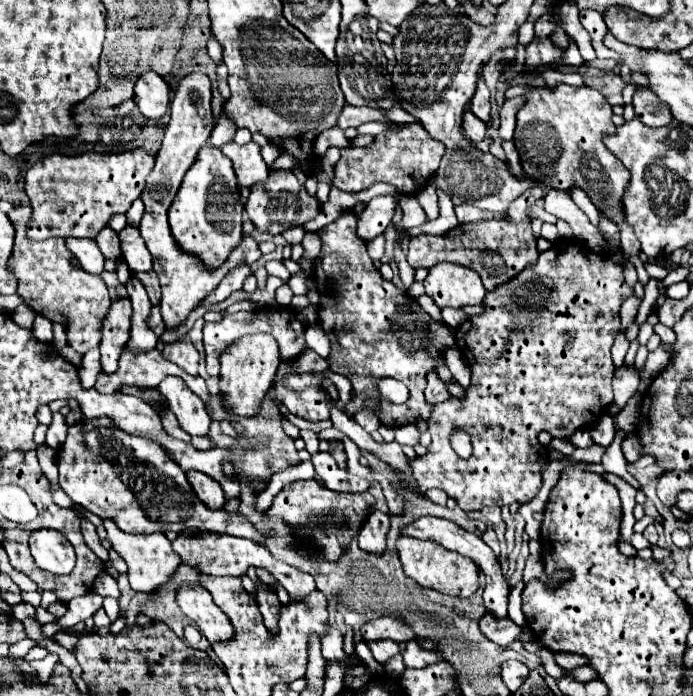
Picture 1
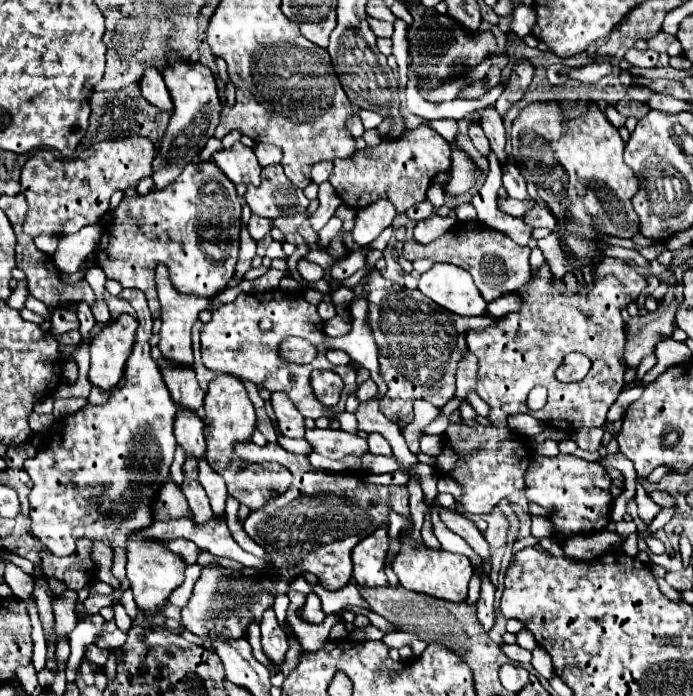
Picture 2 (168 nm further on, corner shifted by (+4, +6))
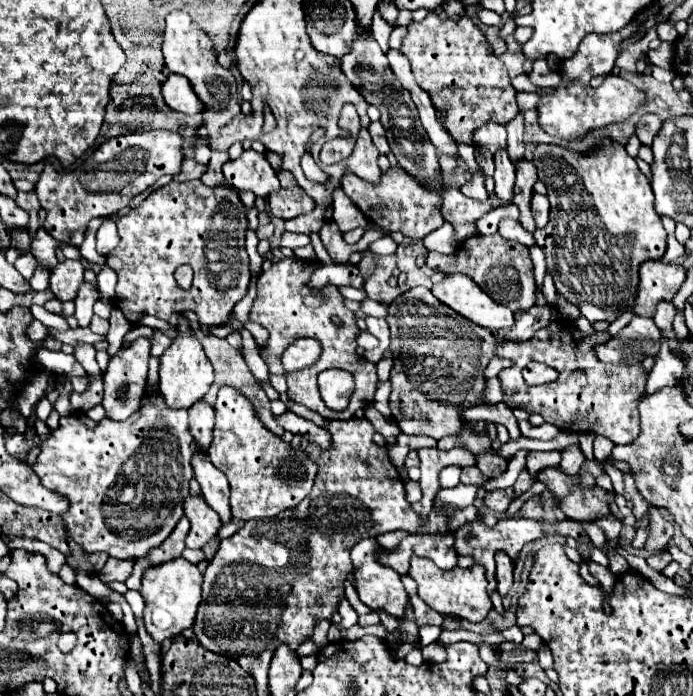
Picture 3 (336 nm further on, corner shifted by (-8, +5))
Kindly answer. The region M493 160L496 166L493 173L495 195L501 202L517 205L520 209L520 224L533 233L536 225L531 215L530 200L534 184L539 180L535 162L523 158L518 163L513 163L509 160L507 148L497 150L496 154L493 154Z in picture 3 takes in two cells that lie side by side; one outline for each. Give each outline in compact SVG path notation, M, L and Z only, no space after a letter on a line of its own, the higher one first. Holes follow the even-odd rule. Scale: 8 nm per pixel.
M502 148L493 154L496 166L493 178L495 182L495 195L506 204L513 202L513 188L515 183L515 163L509 160L507 148Z
M523 158L515 163L515 183L513 188L513 204L520 209L519 222L524 229L533 233L536 230L531 215L530 200L534 184L538 181L537 168L532 159Z

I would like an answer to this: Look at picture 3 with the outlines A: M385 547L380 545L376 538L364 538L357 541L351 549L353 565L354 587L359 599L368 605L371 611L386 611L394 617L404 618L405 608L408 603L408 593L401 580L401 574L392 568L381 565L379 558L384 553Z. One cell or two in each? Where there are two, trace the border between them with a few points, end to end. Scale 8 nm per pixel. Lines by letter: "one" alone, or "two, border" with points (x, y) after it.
A: one

